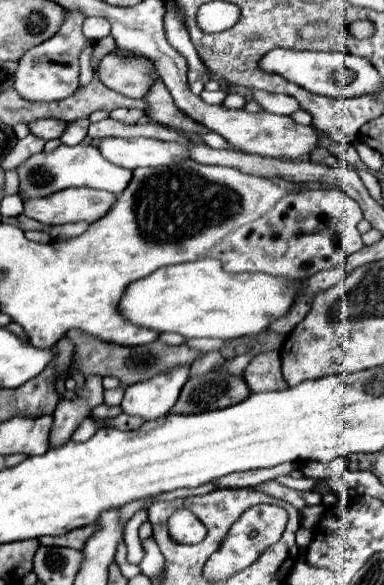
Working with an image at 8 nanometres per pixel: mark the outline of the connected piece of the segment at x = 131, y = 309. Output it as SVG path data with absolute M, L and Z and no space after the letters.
M203 258L195 262L175 264L175 266L163 266L155 270L153 274L131 282L123 296L119 312L125 320L131 324L137 324L141 328L157 330L157 332L177 332L185 338L239 338L239 336L253 336L265 330L275 318L283 316L291 302L293 302L293 284L295 280L281 280L269 274L261 272L245 272L245 274L229 274L223 270L219 260Z

